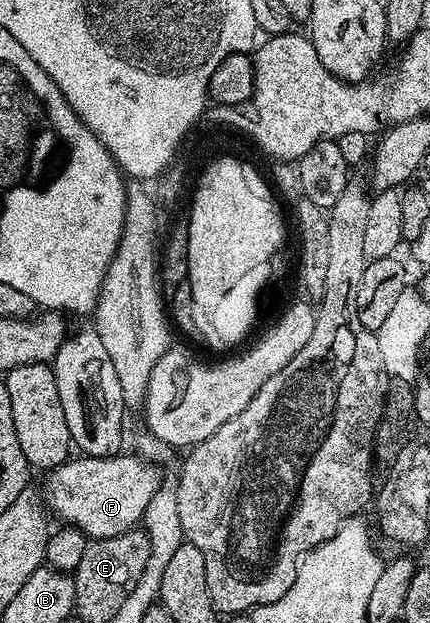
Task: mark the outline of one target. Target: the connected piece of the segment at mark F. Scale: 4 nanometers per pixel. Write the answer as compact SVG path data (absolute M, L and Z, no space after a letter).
M118 453L107 457L71 457L63 465L54 467L48 472L43 490L43 502L54 516L61 518L62 524L78 527L82 533L88 535L90 540L119 537L123 533L134 530L144 520L145 510L155 497L157 488L162 486L163 479L157 476L158 468L154 464L138 457L136 454L125 455Z

